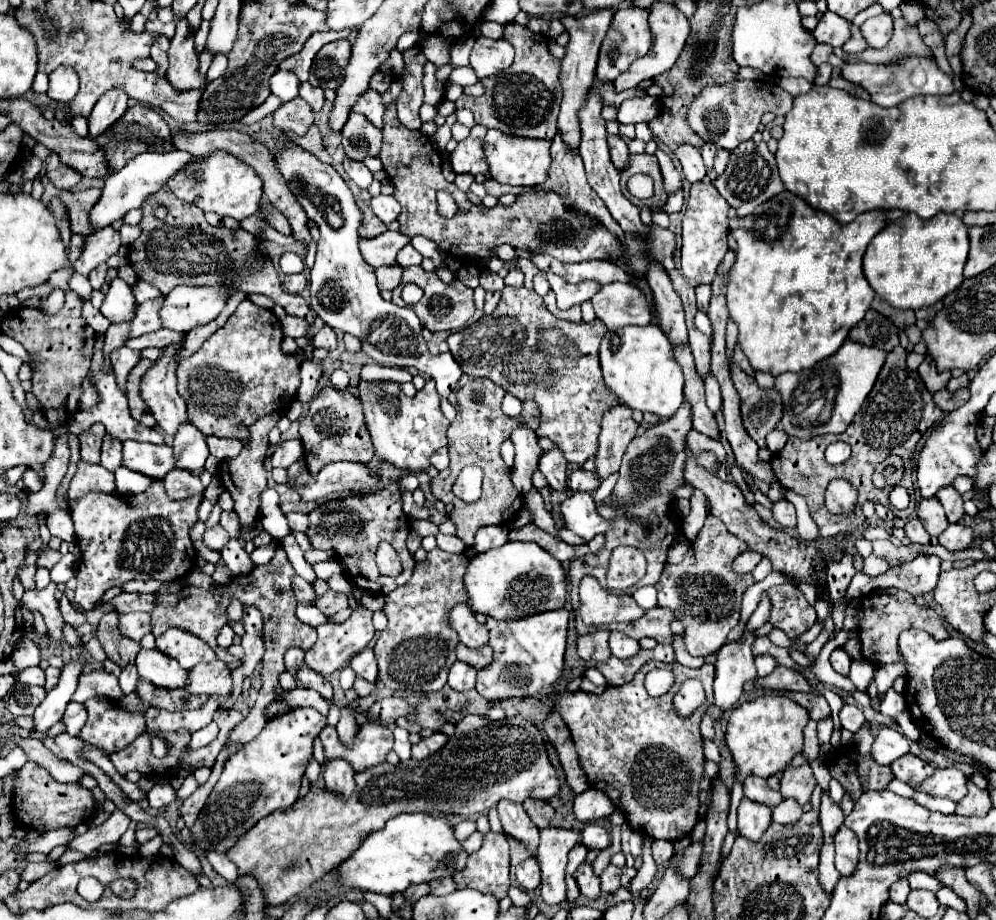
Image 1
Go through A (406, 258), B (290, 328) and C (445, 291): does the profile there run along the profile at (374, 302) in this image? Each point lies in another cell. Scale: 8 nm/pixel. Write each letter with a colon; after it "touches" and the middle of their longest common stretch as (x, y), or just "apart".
A: apart
B: touches (321, 319)
C: touches (417, 316)

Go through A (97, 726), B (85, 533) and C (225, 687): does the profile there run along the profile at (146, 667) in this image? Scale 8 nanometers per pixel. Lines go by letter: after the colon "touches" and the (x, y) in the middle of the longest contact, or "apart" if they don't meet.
A: apart
B: apart
C: touches (189, 678)

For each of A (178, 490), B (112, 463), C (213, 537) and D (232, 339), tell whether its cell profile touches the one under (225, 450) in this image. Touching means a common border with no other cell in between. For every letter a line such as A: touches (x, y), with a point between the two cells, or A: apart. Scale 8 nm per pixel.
A: apart
B: apart
C: apart
D: touches (226, 436)

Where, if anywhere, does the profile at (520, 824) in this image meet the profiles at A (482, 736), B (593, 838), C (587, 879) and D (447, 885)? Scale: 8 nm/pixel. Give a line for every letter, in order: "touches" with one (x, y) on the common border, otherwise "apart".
A: touches (508, 800)
B: apart
C: apart
D: apart

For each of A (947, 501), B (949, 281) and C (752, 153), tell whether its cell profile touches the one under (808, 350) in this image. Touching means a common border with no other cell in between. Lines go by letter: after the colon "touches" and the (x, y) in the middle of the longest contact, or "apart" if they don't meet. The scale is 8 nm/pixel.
A: apart
B: touches (862, 259)
C: touches (760, 205)

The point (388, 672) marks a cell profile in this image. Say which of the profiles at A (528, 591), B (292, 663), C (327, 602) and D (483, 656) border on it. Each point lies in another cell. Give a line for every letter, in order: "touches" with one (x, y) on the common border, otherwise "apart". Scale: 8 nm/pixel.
A: touches (464, 582)
B: apart
C: apart
D: touches (455, 651)

